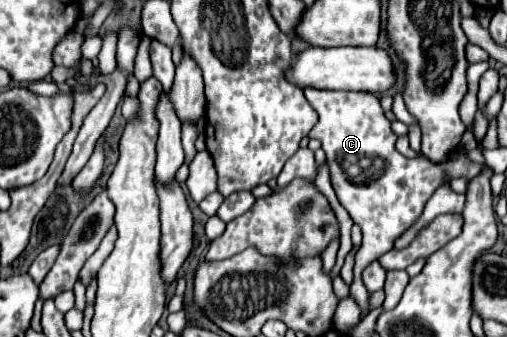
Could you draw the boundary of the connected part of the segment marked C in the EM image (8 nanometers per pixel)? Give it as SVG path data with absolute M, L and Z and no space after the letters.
M308 87L304 89L304 95L318 113L318 123L308 137L322 141L338 201L350 213L354 223L360 225L364 235L362 247L354 257L354 283L350 285L350 295L356 297L364 319L370 313L370 291L360 279L362 271L372 261L380 259L380 255L388 253L394 247L394 241L418 221L428 197L432 197L432 193L444 185L444 181L461 177L472 179L480 173L482 165L468 163L466 153L462 153L455 161L440 165L420 155L416 159L406 159L396 149L398 135L392 131L390 121L380 105L380 97L374 93Z

